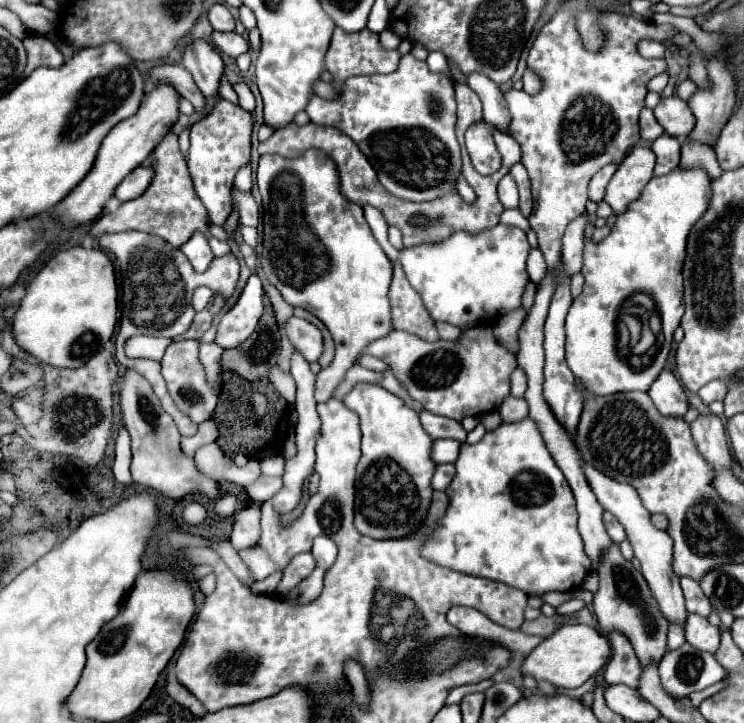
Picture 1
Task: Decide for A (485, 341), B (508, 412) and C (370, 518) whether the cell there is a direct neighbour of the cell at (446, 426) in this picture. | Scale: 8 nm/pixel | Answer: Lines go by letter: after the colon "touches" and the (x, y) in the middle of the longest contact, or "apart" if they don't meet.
A: touches (442, 415)
B: apart
C: touches (424, 428)

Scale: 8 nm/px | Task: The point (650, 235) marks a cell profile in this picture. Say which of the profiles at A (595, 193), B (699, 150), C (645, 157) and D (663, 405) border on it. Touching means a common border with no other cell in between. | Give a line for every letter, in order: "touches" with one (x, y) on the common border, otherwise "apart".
A: apart
B: touches (697, 166)
C: touches (637, 198)
D: touches (655, 378)

